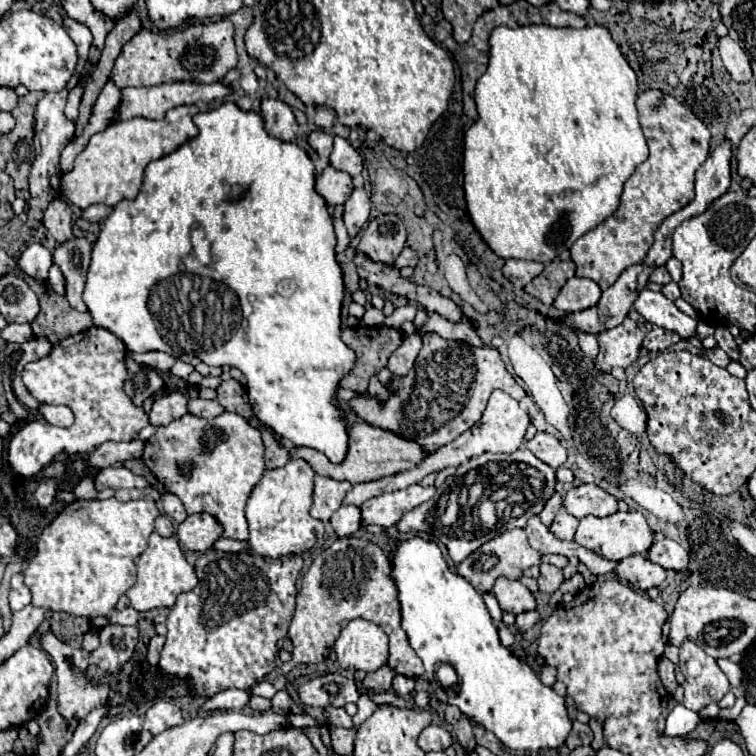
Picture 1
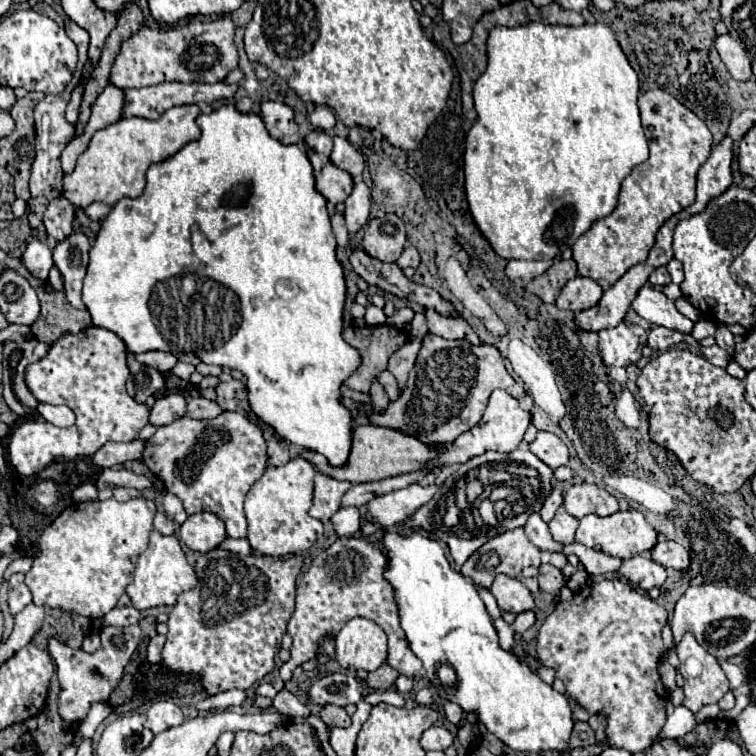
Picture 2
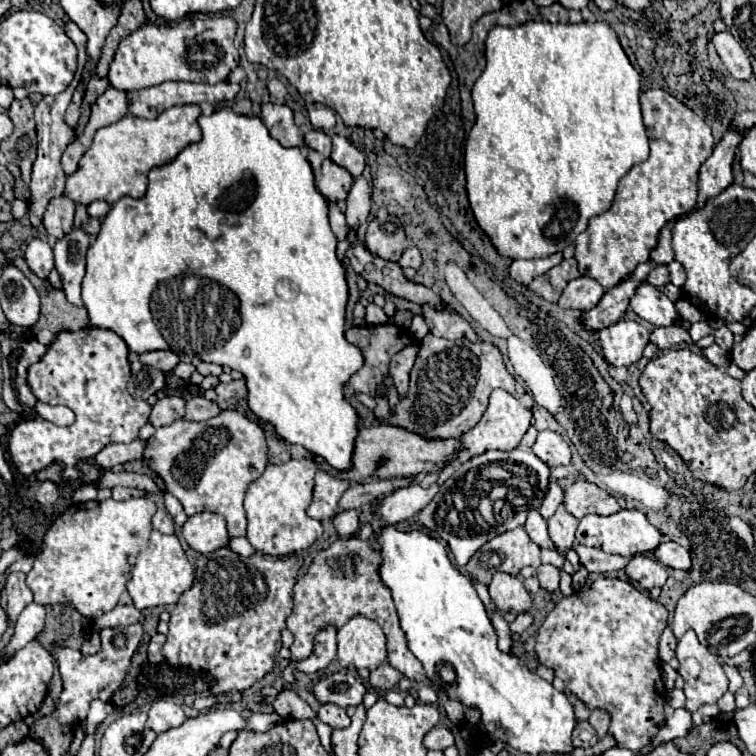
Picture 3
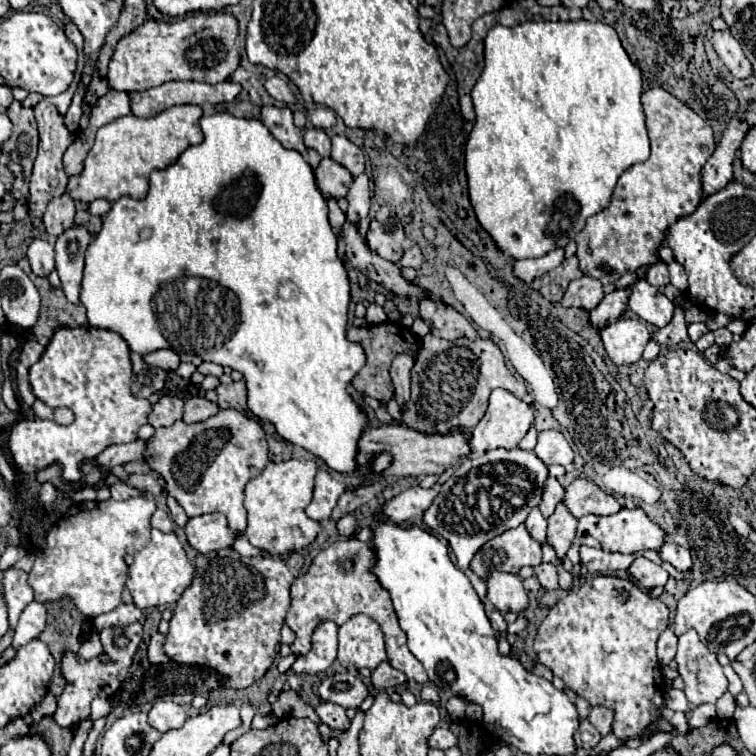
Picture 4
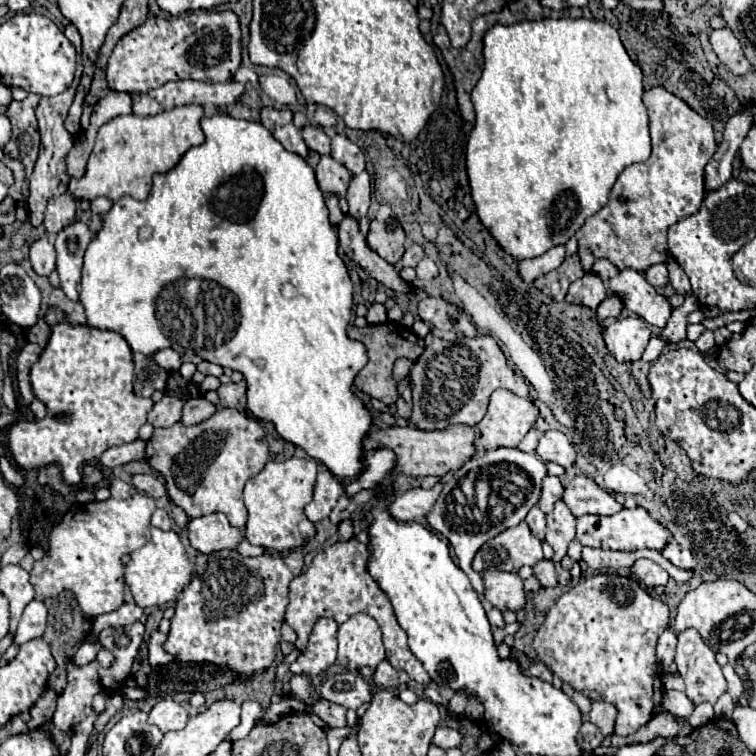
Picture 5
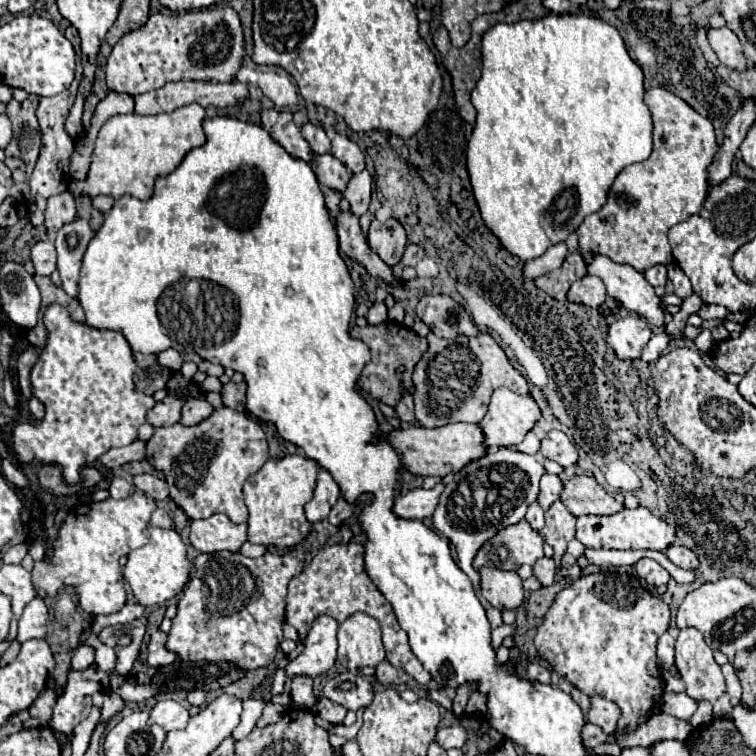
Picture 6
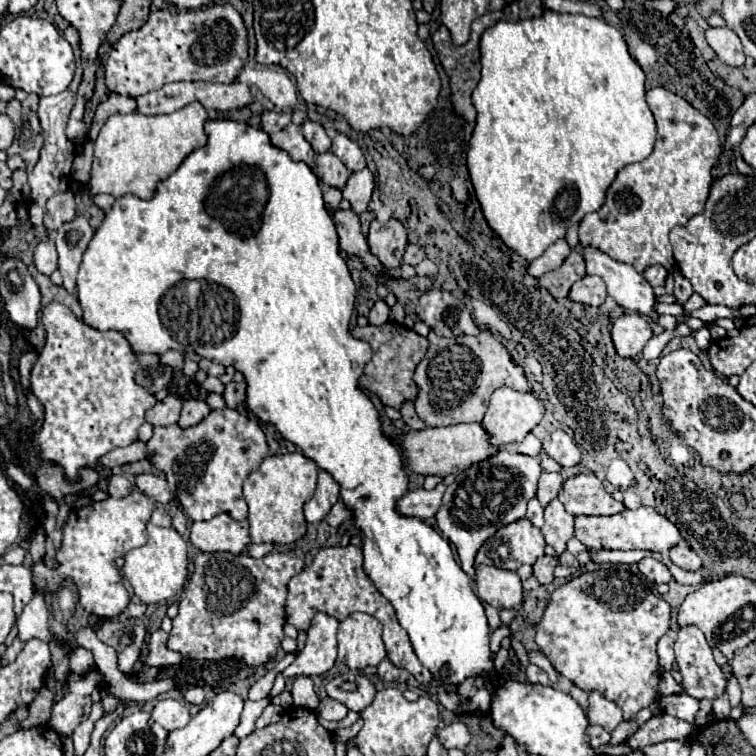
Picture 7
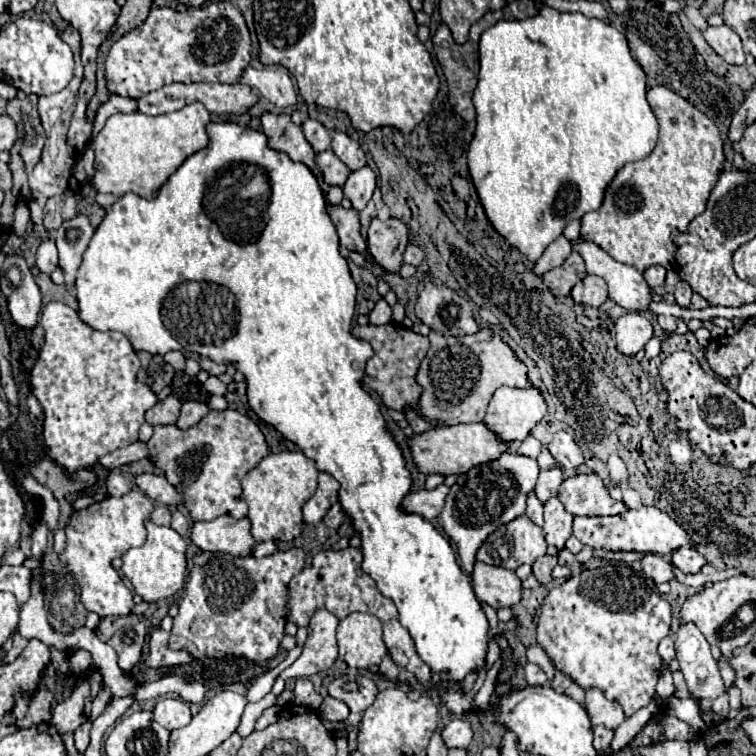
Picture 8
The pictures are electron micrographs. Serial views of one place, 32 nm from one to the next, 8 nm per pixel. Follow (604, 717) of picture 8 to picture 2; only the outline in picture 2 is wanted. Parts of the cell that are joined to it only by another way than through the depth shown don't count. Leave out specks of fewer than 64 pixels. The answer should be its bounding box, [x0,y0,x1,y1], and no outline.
[588,714,608,742]

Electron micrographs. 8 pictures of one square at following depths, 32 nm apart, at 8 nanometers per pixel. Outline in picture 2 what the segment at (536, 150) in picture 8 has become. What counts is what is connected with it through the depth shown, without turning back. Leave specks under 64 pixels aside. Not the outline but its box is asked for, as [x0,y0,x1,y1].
[464,22,648,260]

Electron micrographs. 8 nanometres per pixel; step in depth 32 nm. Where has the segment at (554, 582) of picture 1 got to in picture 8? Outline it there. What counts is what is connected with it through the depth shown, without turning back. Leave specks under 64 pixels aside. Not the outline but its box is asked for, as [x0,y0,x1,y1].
[532,556,558,584]

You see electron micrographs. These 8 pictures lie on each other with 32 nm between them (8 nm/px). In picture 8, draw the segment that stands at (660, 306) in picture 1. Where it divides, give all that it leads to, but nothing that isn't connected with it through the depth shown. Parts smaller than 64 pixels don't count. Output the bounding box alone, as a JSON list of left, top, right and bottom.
[572,236,650,310]

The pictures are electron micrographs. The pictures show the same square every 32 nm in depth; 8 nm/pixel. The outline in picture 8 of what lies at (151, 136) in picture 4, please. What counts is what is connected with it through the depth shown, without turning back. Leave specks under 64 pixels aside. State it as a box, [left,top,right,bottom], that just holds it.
[92,102,210,198]

